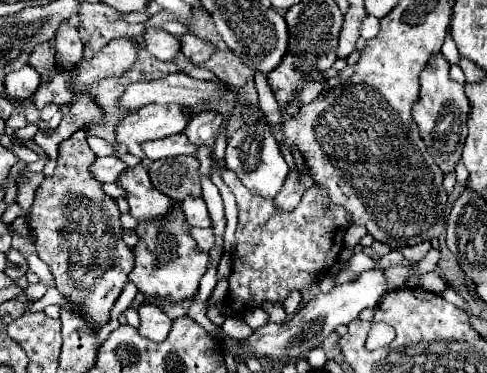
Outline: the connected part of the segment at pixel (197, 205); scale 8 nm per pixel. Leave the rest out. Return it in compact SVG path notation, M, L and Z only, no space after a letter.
M187 197L181 201L181 207L187 223L191 223L193 227L211 227L211 217L203 197Z

